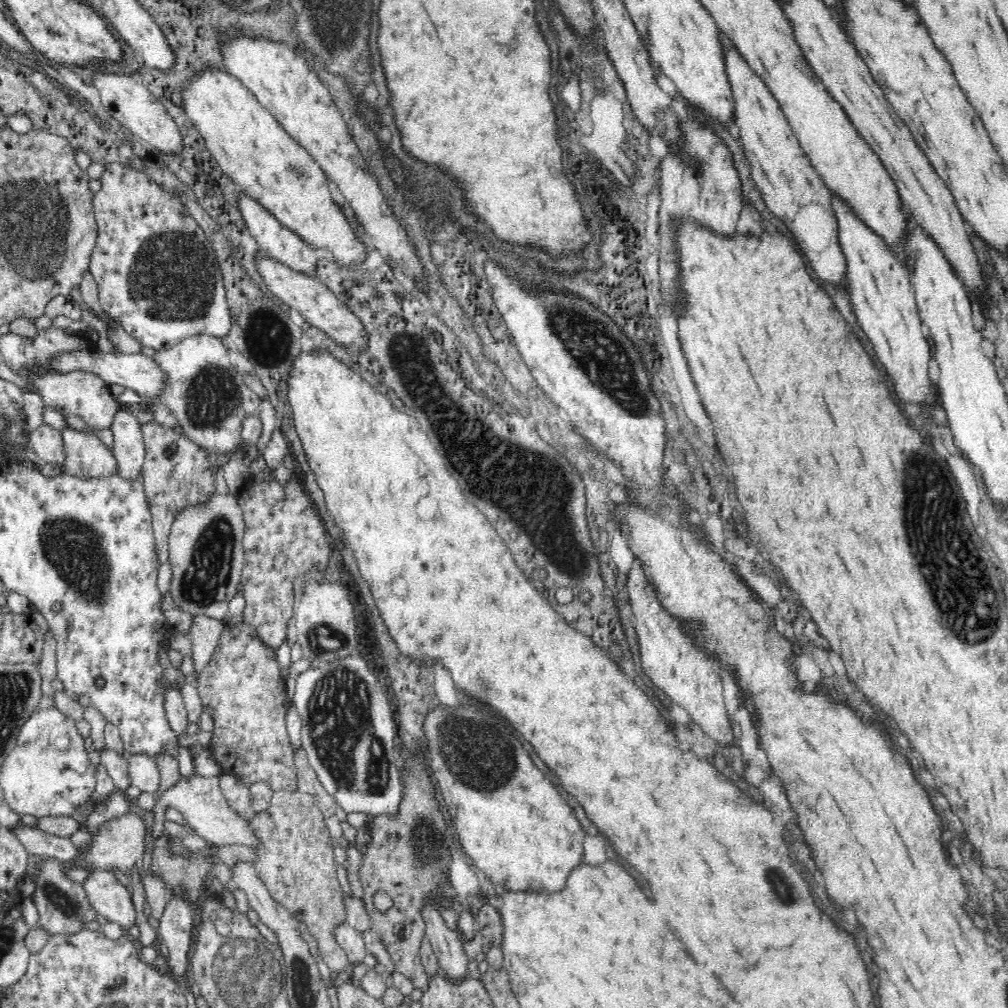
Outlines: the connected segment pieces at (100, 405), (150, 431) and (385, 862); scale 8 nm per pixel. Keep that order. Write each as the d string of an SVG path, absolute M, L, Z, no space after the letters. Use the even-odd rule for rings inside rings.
M86 370L44 374L40 378L34 378L32 382L40 386L40 396L44 400L44 406L64 406L64 410L80 416L89 428L94 430L110 429L114 422L114 414L122 409L118 399L110 392L110 386L102 378L92 376L92 372L86 372Z
M156 421L141 425L143 442L146 446L145 460L139 479L144 487L148 506L152 515L155 547L160 564L169 562L168 536L176 514L192 504L204 504L208 496L216 490L216 471L212 464L212 453L198 447L184 433L176 433L170 427Z
M402 750L400 756L406 762L404 787L400 792L400 804L394 814L376 814L378 818L368 824L372 830L369 834L370 844L362 852L363 858L359 870L359 879L363 888L363 900L366 912L371 917L373 934L376 934L386 947L394 962L395 970L410 979L413 986L426 992L429 979L422 966L419 948L425 938L426 924L422 922L424 898L432 900L436 894L438 880L446 874L448 868L448 844L444 842L448 834L448 826L438 812L438 804L434 800L434 788L426 774L426 764L420 756L410 758L408 750ZM387 892L393 905L386 913L381 913L374 905L374 894Z

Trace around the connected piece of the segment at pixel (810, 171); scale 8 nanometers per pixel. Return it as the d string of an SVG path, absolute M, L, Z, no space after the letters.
M721 34L721 44L725 55L725 65L727 77L730 83L732 97L734 99L734 124L737 124L738 134L748 165L751 167L751 175L759 188L760 194L764 199L767 210L771 214L780 218L792 232L792 239L796 244L800 244L800 250L808 258L814 274L820 280L832 282L832 284L842 284L846 286L846 261L841 244L838 240L837 215L832 205L832 196L826 188L826 183L818 171L812 166L810 159L802 150L798 139L796 138L789 121L784 116L780 103L771 94L766 83L758 75L754 74L750 65L738 54L734 46L731 46L728 38Z

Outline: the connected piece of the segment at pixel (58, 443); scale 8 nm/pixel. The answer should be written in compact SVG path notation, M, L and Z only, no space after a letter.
M48 424L40 425L30 434L30 446L36 452L40 462L49 468L65 462L62 433Z

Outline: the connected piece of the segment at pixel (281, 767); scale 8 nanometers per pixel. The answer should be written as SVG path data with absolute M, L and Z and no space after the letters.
M238 620L238 623L232 625L231 627L226 626L220 635L220 640L214 652L212 652L212 658L208 662L208 666L204 668L204 672L198 677L197 689L201 698L201 703L203 706L203 711L208 712L213 718L214 729L212 733L211 740L211 753L214 757L214 760L220 765L220 768L223 770L224 774L235 775L239 777L246 785L250 786L256 782L264 782L270 785L272 791L280 789L289 789L292 791L297 791L297 778L296 778L296 765L294 762L294 746L290 741L290 736L286 731L286 710L290 707L288 696L286 695L285 687L285 673L282 673L280 669L280 664L276 659L274 650L267 650L266 646L263 646L262 641L258 638L258 634L255 634L254 630L247 624L242 624L241 620Z

